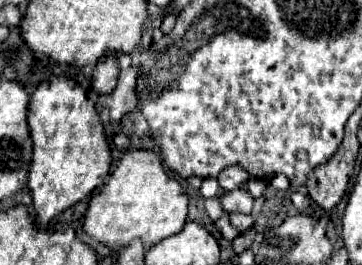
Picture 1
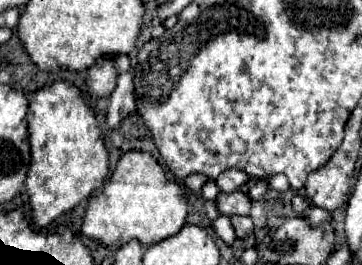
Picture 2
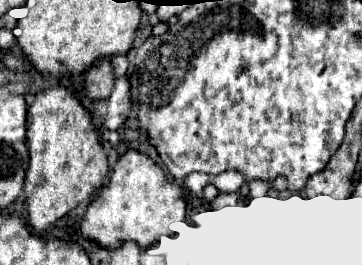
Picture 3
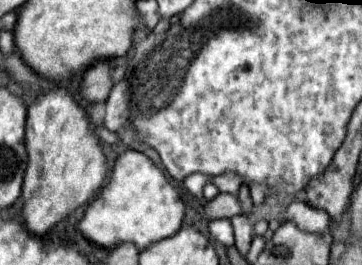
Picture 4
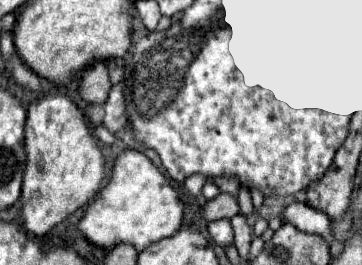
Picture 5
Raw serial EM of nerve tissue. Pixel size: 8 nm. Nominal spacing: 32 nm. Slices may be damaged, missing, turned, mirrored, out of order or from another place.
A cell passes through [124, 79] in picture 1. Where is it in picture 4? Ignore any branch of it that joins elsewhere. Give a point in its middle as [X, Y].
[118, 110]

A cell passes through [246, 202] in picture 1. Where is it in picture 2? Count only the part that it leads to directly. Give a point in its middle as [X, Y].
[230, 203]

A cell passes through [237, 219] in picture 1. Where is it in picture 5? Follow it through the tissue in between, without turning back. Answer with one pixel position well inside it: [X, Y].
[243, 234]

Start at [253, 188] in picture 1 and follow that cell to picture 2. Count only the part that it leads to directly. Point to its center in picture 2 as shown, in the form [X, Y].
[257, 189]

